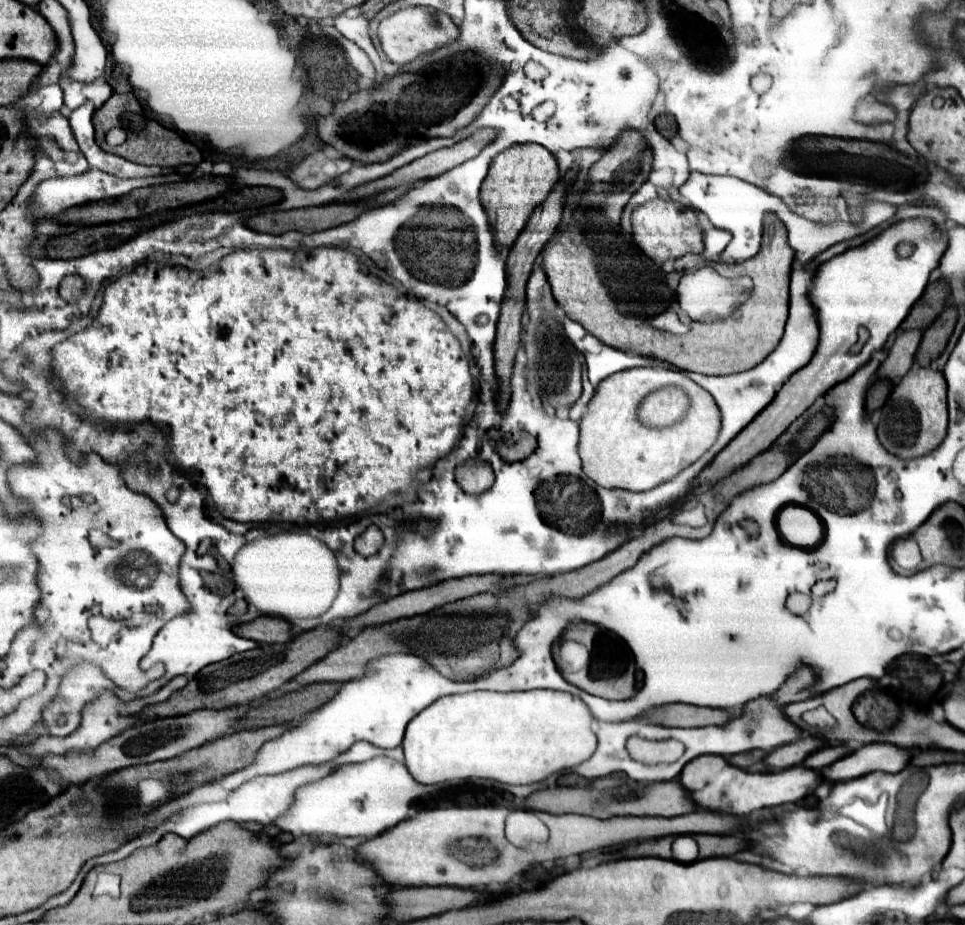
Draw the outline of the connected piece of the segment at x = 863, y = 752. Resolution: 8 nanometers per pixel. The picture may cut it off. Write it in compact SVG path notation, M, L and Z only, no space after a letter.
M867 744L859 750L853 750L837 764L829 764L829 768L821 768L821 776L827 782L841 782L861 778L871 772L899 772L909 764L911 750L893 746L893 744Z

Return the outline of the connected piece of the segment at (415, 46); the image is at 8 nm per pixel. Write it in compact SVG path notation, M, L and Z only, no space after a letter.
M427 6L399 10L391 16L387 16L379 24L379 40L381 40L383 52L387 54L387 58L391 62L401 64L401 66L413 62L415 58L419 58L423 54L429 54L437 48L457 42L457 36L459 36L459 28L453 24L453 20L449 20L449 16L445 16L443 12L437 12L435 8L427 8Z

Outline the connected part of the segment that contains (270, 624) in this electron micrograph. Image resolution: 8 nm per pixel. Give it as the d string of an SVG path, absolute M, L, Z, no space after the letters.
M261 616L253 622L235 626L235 632L243 638L263 642L263 644L285 644L295 638L291 622L281 618L271 618L271 616Z

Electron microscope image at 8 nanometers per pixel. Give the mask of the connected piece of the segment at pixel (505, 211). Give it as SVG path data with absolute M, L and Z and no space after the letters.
M539 144L513 146L495 156L489 174L481 186L481 204L487 212L497 246L511 248L519 232L529 222L533 210L545 202L545 198L549 196L557 182L559 182L557 160L547 148L541 148Z

